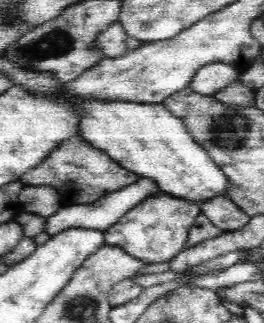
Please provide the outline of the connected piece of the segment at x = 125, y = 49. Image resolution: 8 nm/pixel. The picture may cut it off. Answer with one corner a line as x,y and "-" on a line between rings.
115,21
107,31
99,35
97,48
103,52
104,59
124,56
137,48
143,47
145,41
127,35
125,28
119,21

